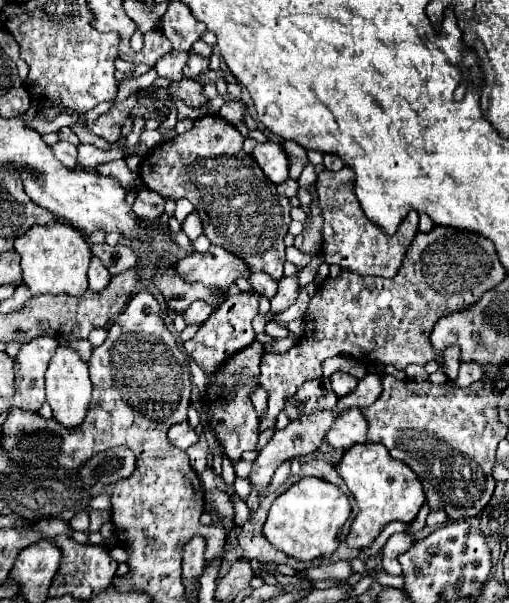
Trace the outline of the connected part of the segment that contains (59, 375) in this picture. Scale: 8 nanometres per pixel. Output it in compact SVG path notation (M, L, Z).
M59 344L57 352L53 354L49 362L49 368L45 374L45 386L47 386L47 402L53 410L53 418L59 424L65 424L67 428L81 424L81 420L87 414L89 400L91 400L91 380L89 380L87 362L83 362L81 356L73 348Z

